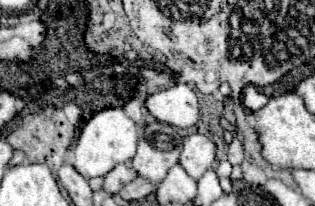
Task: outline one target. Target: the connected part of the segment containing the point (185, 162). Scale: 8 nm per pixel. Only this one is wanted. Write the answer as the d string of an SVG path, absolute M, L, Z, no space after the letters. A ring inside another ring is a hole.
M190 134L184 138L184 150L180 154L180 166L194 180L214 164L214 142L204 134Z

